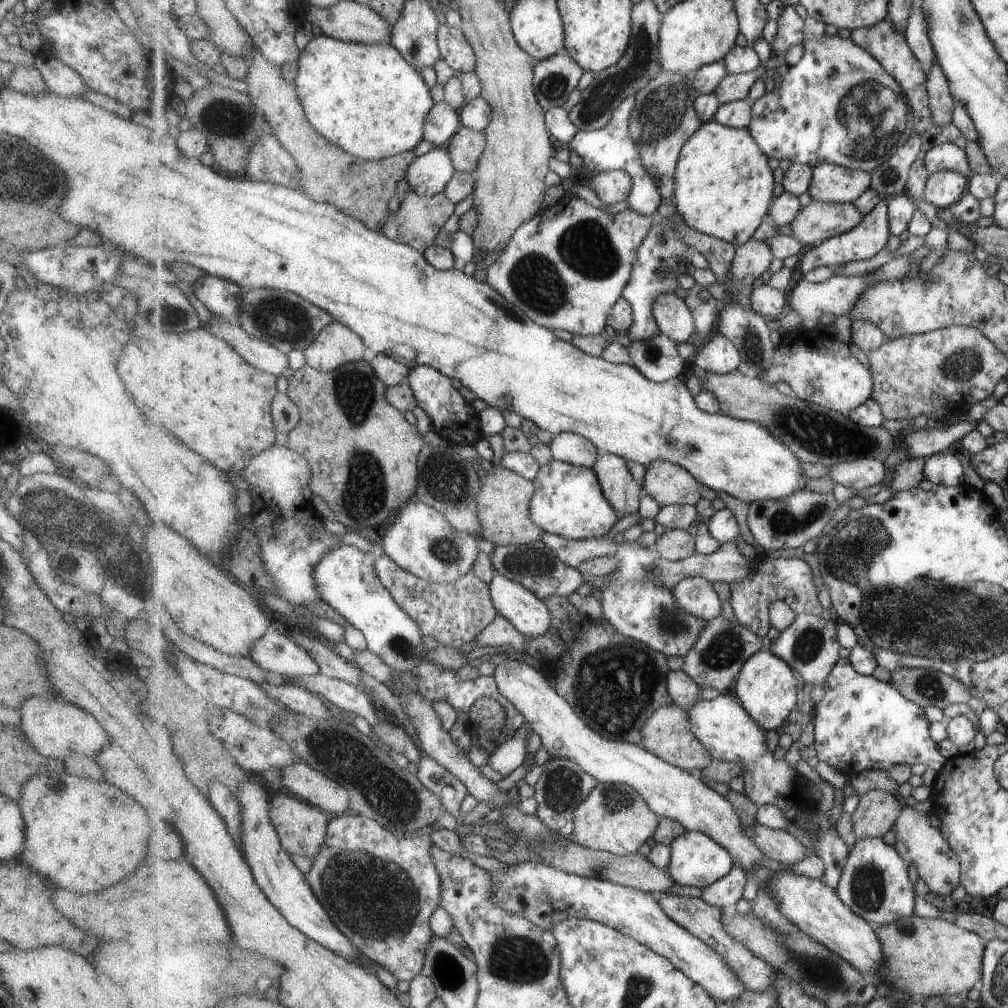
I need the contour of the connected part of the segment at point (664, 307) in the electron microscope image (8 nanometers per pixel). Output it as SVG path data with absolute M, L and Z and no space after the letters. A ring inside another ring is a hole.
M663 293L653 305L660 332L677 344L688 341L696 333L696 320L688 302L675 293Z

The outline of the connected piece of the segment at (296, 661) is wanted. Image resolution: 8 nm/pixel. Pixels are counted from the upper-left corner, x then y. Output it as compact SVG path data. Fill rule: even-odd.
M270 630L250 650L250 657L266 672L273 671L285 677L318 675L319 663L310 652L297 644L289 634Z

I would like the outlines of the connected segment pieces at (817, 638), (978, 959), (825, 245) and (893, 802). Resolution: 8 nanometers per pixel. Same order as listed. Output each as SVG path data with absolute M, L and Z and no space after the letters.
M801 613L796 622L784 630L776 641L771 642L770 651L785 662L789 663L804 682L817 687L824 687L833 667L839 662L841 643L837 638L837 625L835 621L825 621L822 616Z
M911 915L886 925L876 926L876 928L883 946L885 958L888 959L882 976L897 991L906 991L913 995L923 995L926 997L943 994L967 996L967 992L973 988L973 984L981 977L985 942L979 935L963 930L955 923L946 922L939 918L934 919Z
M882 199L854 229L832 236L817 245L807 248L800 263L802 274L811 272L813 268L819 268L819 266L827 266L832 269L837 268L839 265L853 261L864 261L874 257L881 249L885 248L885 244L889 242L892 235L888 214L888 200Z
M878 789L867 791L859 798L851 818L857 839L885 836L901 813L902 804L895 795Z

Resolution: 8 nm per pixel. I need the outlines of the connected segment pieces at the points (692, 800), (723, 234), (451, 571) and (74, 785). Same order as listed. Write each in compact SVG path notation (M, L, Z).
M507 661L496 667L494 677L505 698L508 698L517 707L520 718L529 723L532 730L541 738L541 744L549 752L551 759L567 758L574 760L600 783L625 783L633 786L649 803L654 813L657 813L661 818L669 817L678 820L687 831L701 831L708 834L732 854L732 857L737 860L737 866L743 868L743 870L751 870L753 864L760 865L765 857L768 858L764 851L748 837L748 834L745 834L743 822L729 799L717 794L715 790L711 790L709 786L703 784L695 773L668 763L665 759L645 748L643 744L617 741L593 730L593 727L589 726L586 720L576 713L572 704L560 695L559 689L551 688L551 684L539 669L536 670L520 661Z
M713 118L693 134L681 151L675 206L691 228L740 247L768 220L775 196L774 163L749 129L728 127Z
M411 500L397 514L383 535L382 546L401 568L425 580L450 583L474 570L480 550L480 536L458 531L436 508Z
M49 771L29 777L21 785L16 803L24 822L24 849L18 854L19 861L40 874L49 884L55 882L75 894L97 892L125 878L143 862L149 818L145 816L145 810L133 802L133 798L107 782L83 780L83 777L65 771Z

